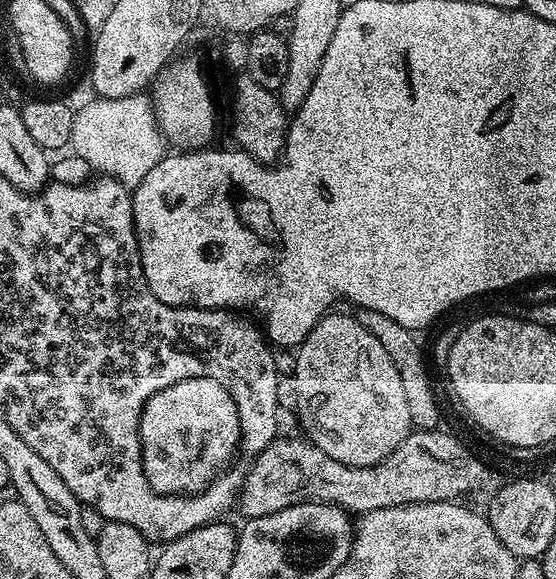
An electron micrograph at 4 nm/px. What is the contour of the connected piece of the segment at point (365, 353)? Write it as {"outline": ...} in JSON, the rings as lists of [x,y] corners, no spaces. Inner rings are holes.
{"outline":[[[334,314],[323,315],[321,321],[314,324],[306,340],[296,349],[295,355],[298,356],[294,359],[294,391],[298,394],[298,415],[302,418],[303,429],[306,430],[305,438],[324,453],[328,453],[332,461],[340,461],[353,467],[371,467],[384,461],[384,457],[393,453],[410,434],[412,424],[408,417],[408,400],[404,397],[404,384],[400,382],[400,373],[396,373],[396,365],[392,365],[392,357],[388,357],[384,345],[380,345],[380,341],[376,341],[376,337],[372,337],[372,333],[368,333],[368,329],[364,329],[364,325],[360,325],[360,321],[353,314],[351,316]]]}

